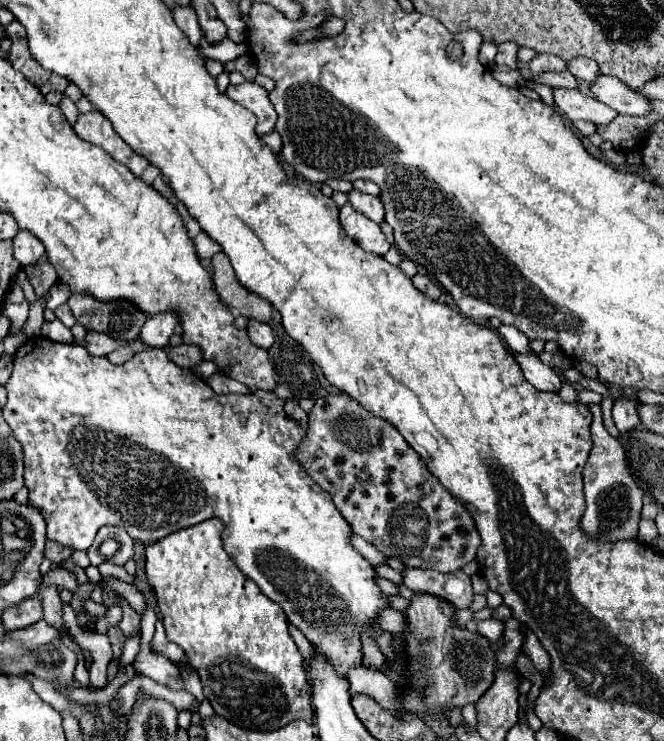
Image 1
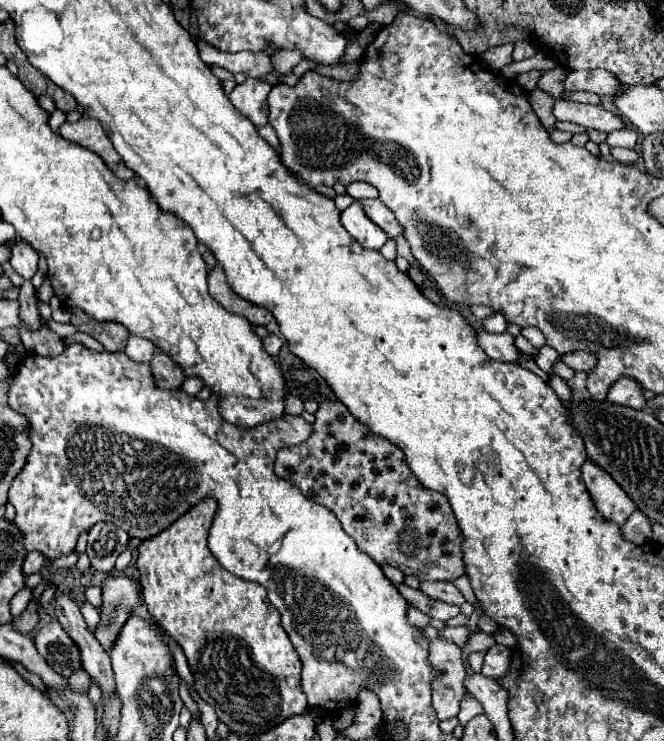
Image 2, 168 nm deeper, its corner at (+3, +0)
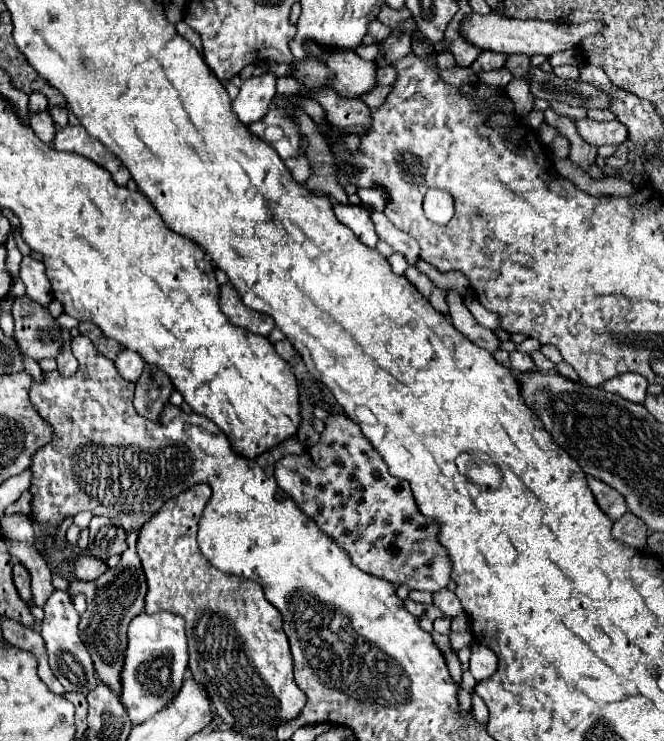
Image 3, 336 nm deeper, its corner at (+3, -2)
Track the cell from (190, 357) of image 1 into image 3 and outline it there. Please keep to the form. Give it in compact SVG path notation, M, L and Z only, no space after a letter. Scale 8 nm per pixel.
M145 365L145 371L135 383L135 409L147 419L159 419L163 405L175 391L171 379L155 365Z

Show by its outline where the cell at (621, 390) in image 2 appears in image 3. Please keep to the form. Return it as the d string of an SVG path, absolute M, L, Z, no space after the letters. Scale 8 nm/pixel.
M625 373L609 379L603 385L603 389L615 395L621 395L623 399L629 399L633 403L643 403L647 395L647 379L637 373Z

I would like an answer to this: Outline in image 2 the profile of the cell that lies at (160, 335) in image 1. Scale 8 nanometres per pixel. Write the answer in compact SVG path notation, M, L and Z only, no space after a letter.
M129 337L127 341L127 347L125 347L125 355L137 363L149 363L153 353L155 353L157 347L153 347L153 343L149 343L147 339L143 337Z

